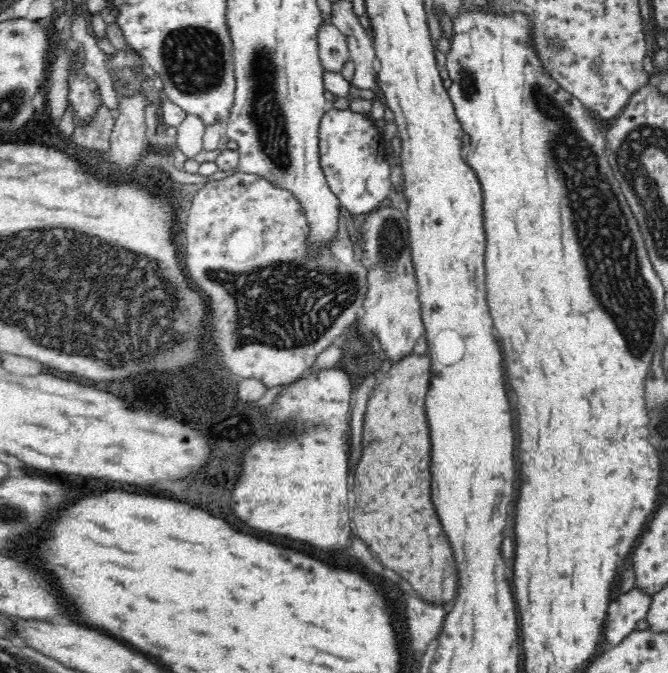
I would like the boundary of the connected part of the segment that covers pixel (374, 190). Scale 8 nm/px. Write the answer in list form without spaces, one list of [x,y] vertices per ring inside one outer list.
[[[328,108],[319,124],[320,165],[331,191],[338,197],[341,206],[352,214],[366,216],[371,213],[394,188],[379,126],[379,121],[372,119],[370,112],[364,114],[350,108]]]

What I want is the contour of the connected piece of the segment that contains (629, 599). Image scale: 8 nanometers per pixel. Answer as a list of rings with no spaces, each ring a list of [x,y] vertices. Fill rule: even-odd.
[[[636,588],[618,596],[618,616],[610,616],[604,624],[604,644],[620,644],[636,631],[636,622],[646,618],[652,597]]]

